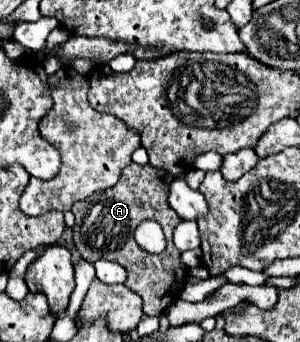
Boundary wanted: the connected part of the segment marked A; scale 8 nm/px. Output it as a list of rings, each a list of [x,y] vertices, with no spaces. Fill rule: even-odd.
[[[130,163],[122,175],[120,181],[102,193],[94,193],[88,199],[76,201],[72,205],[72,213],[76,215],[74,225],[74,245],[82,259],[94,263],[98,259],[120,263],[128,271],[126,287],[138,293],[144,301],[144,313],[156,315],[166,311],[166,307],[178,299],[180,289],[186,285],[188,267],[180,261],[180,251],[176,251],[172,243],[172,231],[176,229],[176,223],[182,219],[176,215],[176,211],[168,205],[168,187],[172,183],[172,175],[150,167],[150,165],[138,165]],[[142,221],[156,221],[162,225],[166,235],[166,249],[158,255],[148,253],[140,249],[140,245],[134,239],[134,231]]]

